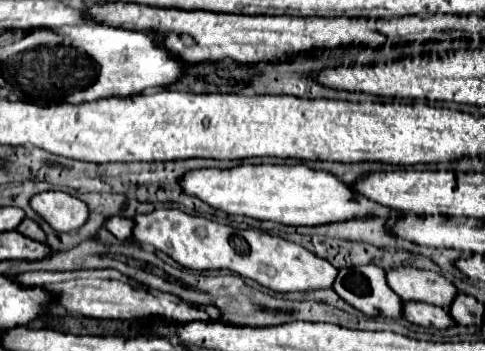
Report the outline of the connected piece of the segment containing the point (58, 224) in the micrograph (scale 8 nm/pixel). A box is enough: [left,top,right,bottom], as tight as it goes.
[30,191,88,231]

